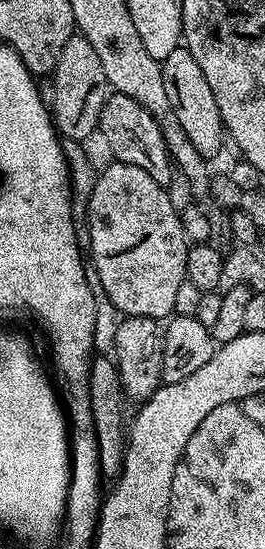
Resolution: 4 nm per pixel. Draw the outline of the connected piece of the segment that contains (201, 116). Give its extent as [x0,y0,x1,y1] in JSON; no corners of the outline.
[161,44,224,156]

